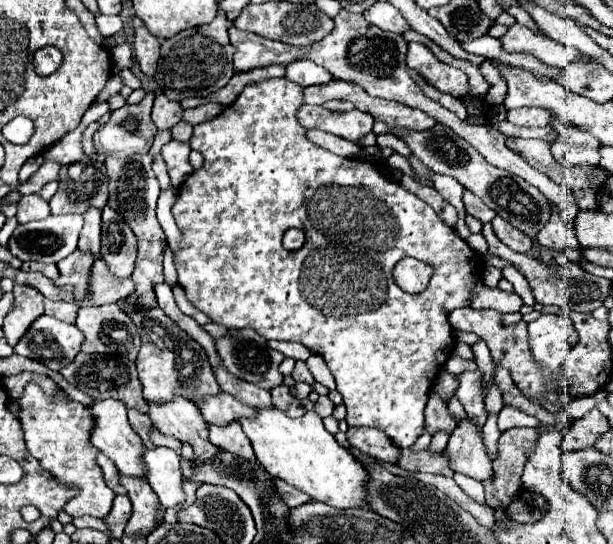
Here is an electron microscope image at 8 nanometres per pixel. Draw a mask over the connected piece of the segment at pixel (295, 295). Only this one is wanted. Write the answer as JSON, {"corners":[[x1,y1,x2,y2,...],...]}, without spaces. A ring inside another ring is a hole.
{"corners":[[285,77,281,79,265,79,259,83,247,85,237,101,229,107,223,109,221,115,215,119,209,119,205,123,195,125,193,137,191,137,191,149,197,149,203,153,205,163,201,169,193,171,183,187,179,187,177,201,173,205,173,217,183,233,183,245,181,251,175,255,175,267,179,273,179,285,185,289,187,299,201,309,205,315,213,319,213,323,219,323,223,327,233,327,233,329,243,329,251,327,265,339,277,339,277,341,297,341,303,343,311,353,317,353,325,359,329,365,335,381,337,381,337,391,343,395,345,407,347,407,347,423,349,427,375,427,383,431,397,447,411,447,419,435,425,431,425,405,429,399,429,391,443,369,445,361,453,353,453,329,447,321,447,315,457,309,457,307,467,307,469,305,469,295,473,289,475,277,481,273,481,257,473,253,467,243,451,229,447,227,439,215,417,195,411,191,403,189,399,183,387,179,385,169,381,163,371,161,371,159,357,159,357,157,339,157,335,153,329,153,327,149,311,143,307,139,307,131,303,125,299,125,299,119,295,117,295,111,303,105,303,87,287,81],[289,227,303,229,307,235,307,241,301,249,297,251,287,251,281,247,281,237],[403,257,415,257,419,261,425,261,435,269,435,275,429,283,429,287,421,293,411,294,399,289,399,285,393,279,393,267,403,259]]}

